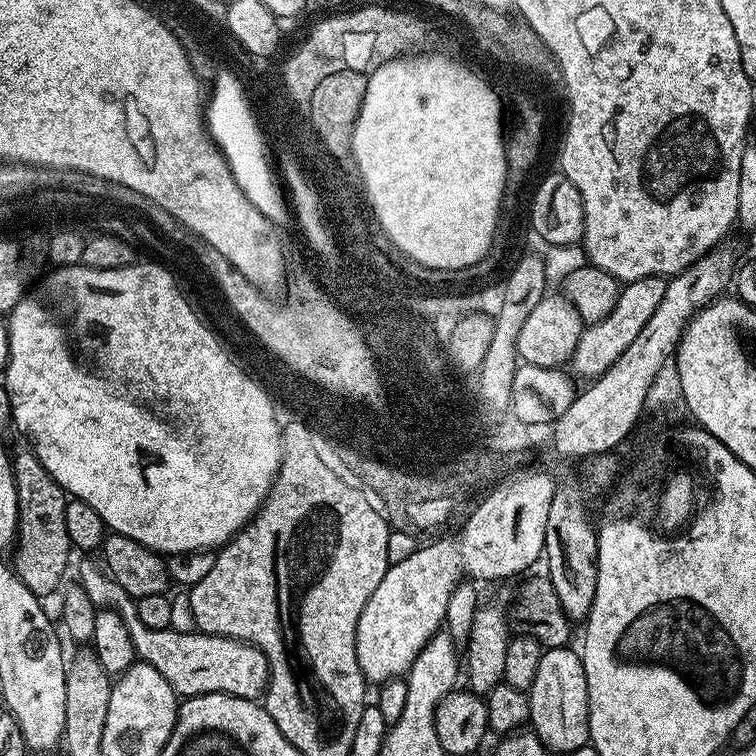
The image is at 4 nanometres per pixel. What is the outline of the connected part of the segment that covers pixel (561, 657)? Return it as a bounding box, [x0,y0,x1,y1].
[526,647,588,754]

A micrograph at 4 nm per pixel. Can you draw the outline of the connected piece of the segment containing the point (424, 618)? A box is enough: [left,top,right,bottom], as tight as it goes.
[356,548,462,686]

